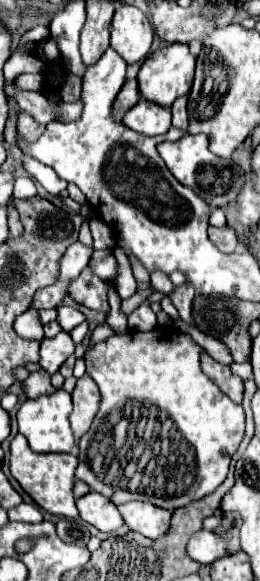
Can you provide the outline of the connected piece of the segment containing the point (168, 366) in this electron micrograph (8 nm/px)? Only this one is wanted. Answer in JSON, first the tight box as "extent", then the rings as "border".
{"extent":[76,327,244,511],"border":[[[156,327],[156,329],[146,331],[146,333],[130,331],[126,335],[112,335],[110,339],[102,341],[102,343],[98,343],[86,351],[86,355],[84,355],[86,373],[96,381],[102,399],[100,399],[100,409],[92,421],[92,427],[78,441],[78,449],[80,449],[78,461],[80,463],[76,469],[76,477],[80,481],[88,483],[90,489],[108,497],[114,505],[138,499],[138,501],[150,501],[162,509],[174,511],[174,509],[180,509],[180,507],[196,501],[198,497],[212,493],[226,479],[230,459],[232,459],[234,451],[238,449],[242,435],[244,435],[244,409],[240,405],[232,403],[216,385],[212,385],[212,381],[208,381],[208,377],[204,377],[204,373],[200,369],[200,353],[202,353],[202,347],[196,345],[190,335],[180,333],[178,329],[168,329],[168,327]]]}

